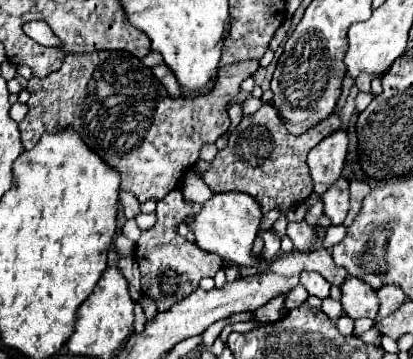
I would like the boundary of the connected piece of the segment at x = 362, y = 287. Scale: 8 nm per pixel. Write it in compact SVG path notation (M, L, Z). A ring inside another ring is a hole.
M348 277L342 289L342 307L350 319L374 319L378 313L378 297L368 283L356 277Z

